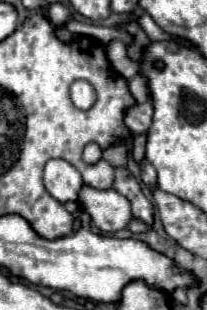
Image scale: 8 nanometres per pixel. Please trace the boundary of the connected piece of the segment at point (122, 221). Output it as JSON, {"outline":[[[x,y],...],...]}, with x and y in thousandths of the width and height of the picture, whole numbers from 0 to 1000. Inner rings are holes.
{"outline":[[[411,597],[382,623],[382,648],[411,661],[411,681],[440,694],[488,752],[565,752],[623,732],[643,706],[633,655],[546,610],[478,616]]]}

